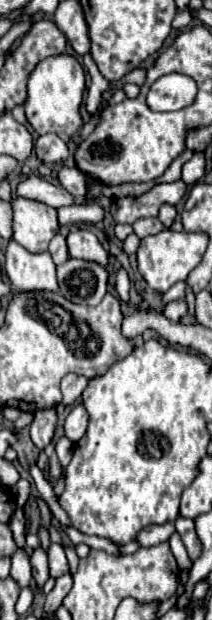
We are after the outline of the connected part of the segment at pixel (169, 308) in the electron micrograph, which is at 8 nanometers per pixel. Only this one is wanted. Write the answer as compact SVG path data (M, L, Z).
M175 300L175 302L169 302L163 310L163 314L171 320L181 320L185 314L187 314L187 304L183 300Z

